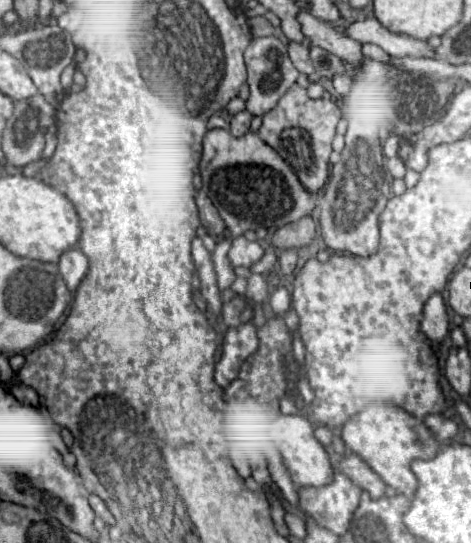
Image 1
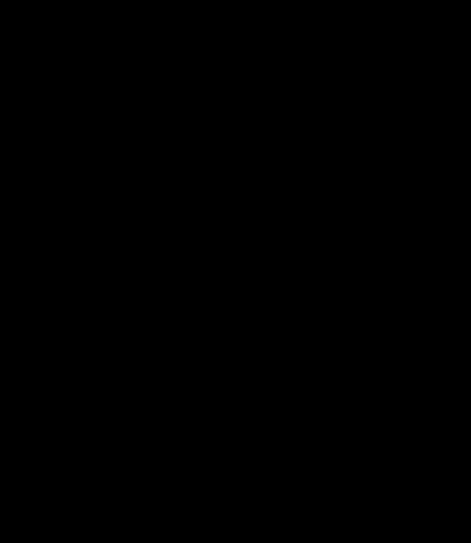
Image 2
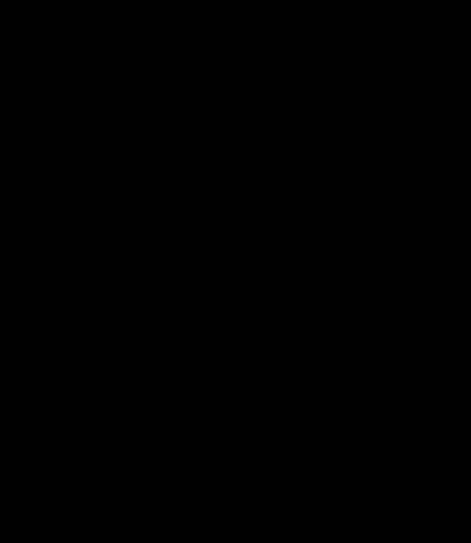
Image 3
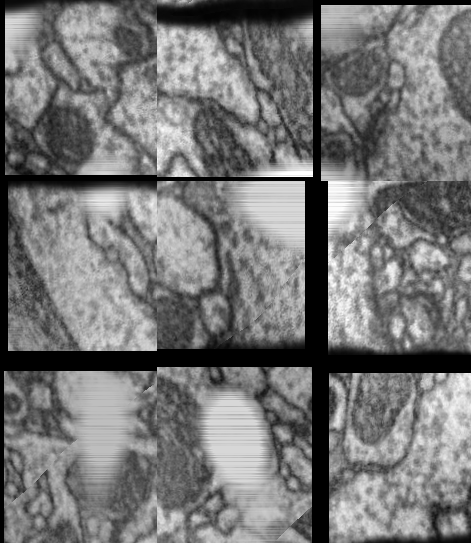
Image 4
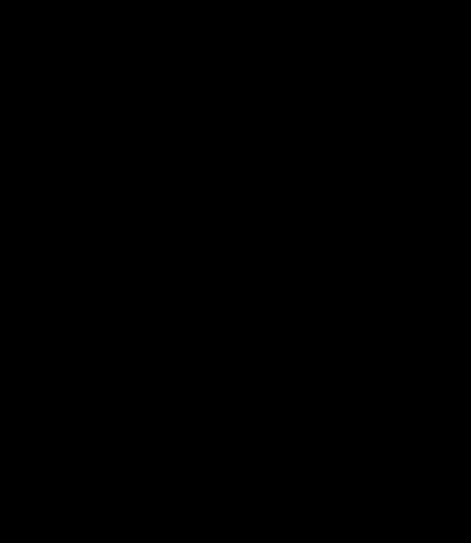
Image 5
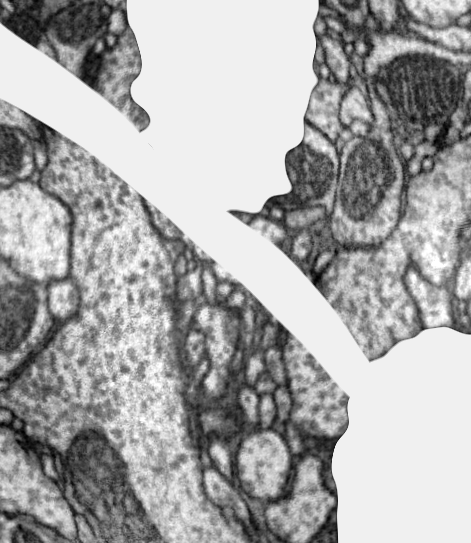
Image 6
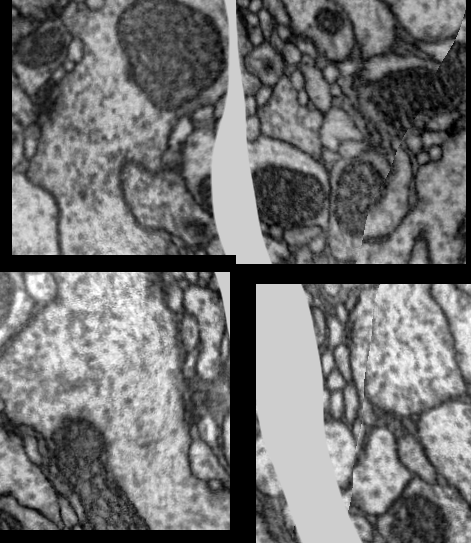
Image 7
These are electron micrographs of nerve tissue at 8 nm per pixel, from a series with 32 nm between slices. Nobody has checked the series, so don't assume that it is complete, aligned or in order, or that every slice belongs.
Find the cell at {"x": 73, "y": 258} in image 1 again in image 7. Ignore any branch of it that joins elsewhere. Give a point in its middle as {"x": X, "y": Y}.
{"x": 40, "y": 283}

